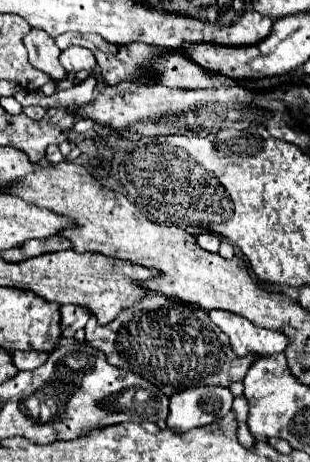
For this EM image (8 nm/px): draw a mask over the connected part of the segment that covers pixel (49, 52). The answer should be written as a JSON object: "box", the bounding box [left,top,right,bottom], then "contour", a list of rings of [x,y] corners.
{"box":[24,28,68,80],"contour":[[[32,28],[30,34],[26,34],[24,38],[24,46],[30,54],[30,64],[34,68],[42,70],[44,74],[50,74],[52,80],[64,80],[68,76],[68,72],[58,62],[60,48],[54,44],[54,40],[44,30]]]}

